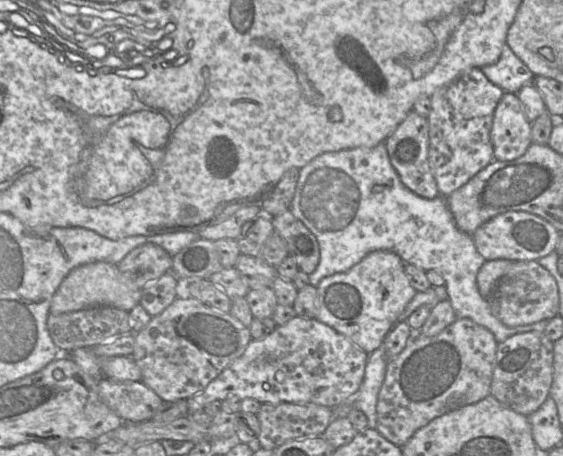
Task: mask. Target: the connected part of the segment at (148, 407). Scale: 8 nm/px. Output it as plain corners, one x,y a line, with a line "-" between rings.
102,378
98,384
101,400
123,422
151,420
163,400
141,381
113,381

